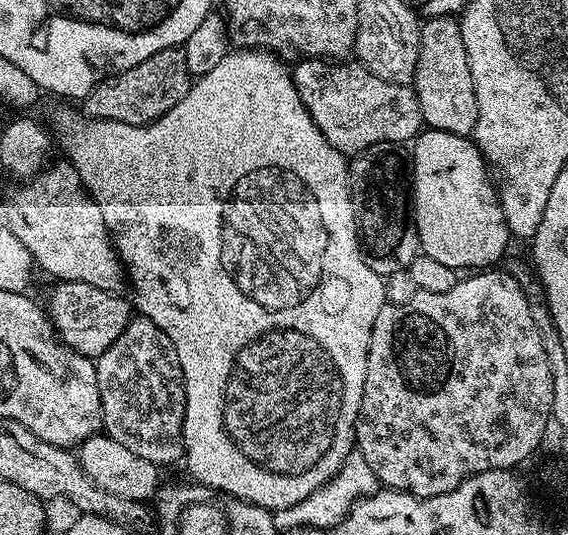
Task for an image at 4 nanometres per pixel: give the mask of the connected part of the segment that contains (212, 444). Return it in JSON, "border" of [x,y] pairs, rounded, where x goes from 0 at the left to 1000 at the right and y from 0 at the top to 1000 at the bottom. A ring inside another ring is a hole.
{"border":[[[460,92],[407,93],[394,107],[394,114],[386,114],[368,136],[347,142],[336,153],[327,179],[310,196],[303,196],[303,204],[296,204],[296,211],[289,211],[289,219],[282,219],[266,230],[255,230],[252,237],[218,234],[218,226],[160,222],[157,215],[143,206],[137,206],[139,209],[129,207],[123,202],[129,198],[116,196],[111,200],[116,202],[95,215],[93,250],[99,254],[100,265],[102,260],[109,265],[109,275],[116,280],[118,290],[114,290],[114,295],[123,310],[134,316],[134,323],[141,323],[141,338],[151,350],[151,359],[165,370],[169,383],[176,383],[176,398],[183,398],[183,421],[190,421],[194,443],[201,449],[201,464],[208,469],[208,479],[215,482],[215,497],[222,503],[225,529],[232,544],[236,536],[234,572],[248,594],[266,596],[298,630],[303,645],[313,654],[317,690],[324,705],[331,748],[331,772],[324,779],[324,794],[320,796],[320,839],[324,867],[327,865],[336,892],[342,893],[336,897],[343,905],[370,912],[379,921],[389,921],[393,927],[408,933],[424,933],[430,940],[463,948],[465,953],[477,959],[528,944],[528,936],[535,936],[544,925],[556,921],[577,897],[588,893],[588,886],[606,869],[606,862],[616,852],[618,843],[625,841],[623,798],[630,793],[630,774],[641,742],[641,690],[648,690],[648,645],[655,630],[655,607],[662,607],[662,585],[669,585],[669,578],[680,572],[683,564],[683,553],[680,553],[681,523],[655,505],[634,452],[630,417],[623,411],[623,385],[616,366],[616,314],[611,292],[600,290],[590,275],[577,271],[570,249],[563,249],[556,226],[549,226],[549,219],[535,204],[518,157],[512,127],[488,103]]]}

